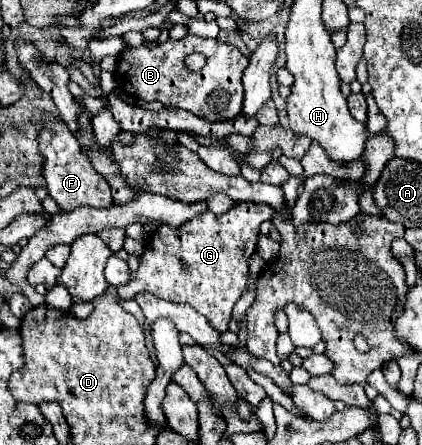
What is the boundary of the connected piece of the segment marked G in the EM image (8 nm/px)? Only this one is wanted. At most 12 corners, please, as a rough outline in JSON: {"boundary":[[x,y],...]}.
{"boundary":[[236,203],[146,237],[122,299],[188,303],[216,331],[274,211]]}

